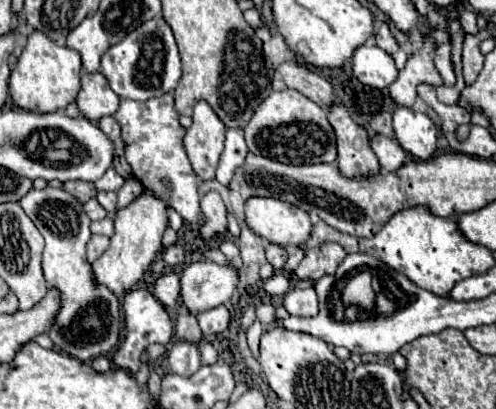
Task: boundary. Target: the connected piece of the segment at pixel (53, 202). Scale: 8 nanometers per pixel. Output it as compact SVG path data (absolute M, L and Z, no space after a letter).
M44 187L40 191L36 191L36 189L28 191L20 199L20 207L34 221L34 225L38 227L38 231L42 233L42 237L46 241L44 261L42 261L46 287L48 289L58 289L58 293L60 293L60 311L54 317L54 323L48 331L48 337L52 339L54 347L62 353L68 353L70 357L76 357L76 359L84 361L84 363L92 363L96 357L110 355L118 347L118 341L120 341L120 327L122 327L120 299L118 299L116 293L110 293L110 289L106 289L106 285L98 285L98 281L94 281L92 267L86 261L86 243L90 239L90 229L88 229L90 219L84 213L82 203L78 199L74 199L70 193L66 193L64 189Z

